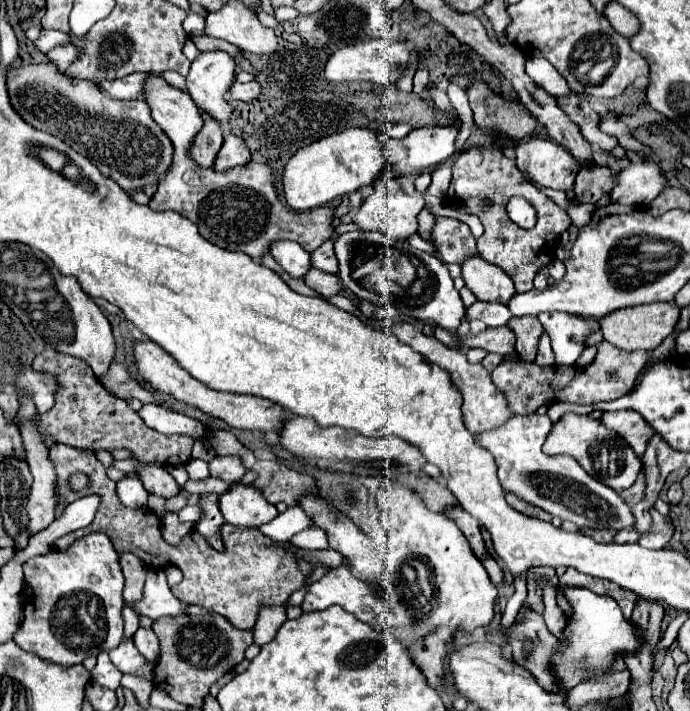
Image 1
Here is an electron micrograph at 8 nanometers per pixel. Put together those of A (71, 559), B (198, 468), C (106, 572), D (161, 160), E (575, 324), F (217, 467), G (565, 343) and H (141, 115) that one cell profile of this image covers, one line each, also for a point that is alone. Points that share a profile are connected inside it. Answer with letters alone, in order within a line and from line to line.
A C
B
D H
E G
F

